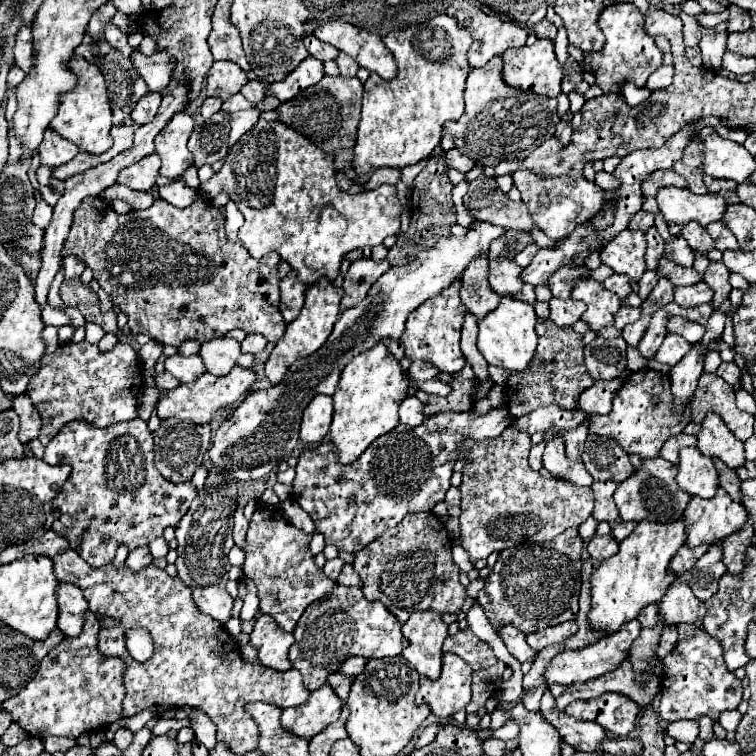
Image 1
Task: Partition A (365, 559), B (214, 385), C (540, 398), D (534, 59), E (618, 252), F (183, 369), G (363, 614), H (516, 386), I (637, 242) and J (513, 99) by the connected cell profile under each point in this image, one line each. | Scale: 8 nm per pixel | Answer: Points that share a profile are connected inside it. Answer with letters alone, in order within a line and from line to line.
A
B
C H
D
E I
F
G
J

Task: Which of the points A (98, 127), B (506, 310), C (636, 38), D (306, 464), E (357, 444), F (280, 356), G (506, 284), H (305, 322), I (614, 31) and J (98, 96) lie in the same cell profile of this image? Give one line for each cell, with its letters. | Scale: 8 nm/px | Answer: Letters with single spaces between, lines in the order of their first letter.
A J
B
C I
D
E
F H
G

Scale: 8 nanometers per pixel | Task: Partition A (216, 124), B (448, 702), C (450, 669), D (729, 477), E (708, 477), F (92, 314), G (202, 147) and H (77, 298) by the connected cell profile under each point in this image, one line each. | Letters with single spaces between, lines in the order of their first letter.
A G
B C
D
E
F H

